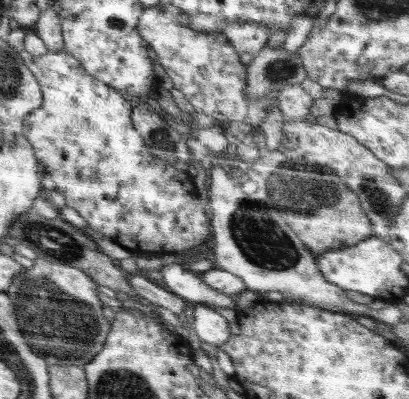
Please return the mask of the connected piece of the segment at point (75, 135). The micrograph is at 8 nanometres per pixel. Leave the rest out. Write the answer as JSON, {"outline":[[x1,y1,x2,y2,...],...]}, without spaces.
{"outline":[[23,50,20,51,20,57,23,63,25,63,25,66,35,75,37,81,39,81,39,87,41,87,42,92,41,106,32,110,24,119,23,135,25,135,25,138,31,143,38,162,44,164,47,176,51,176,53,182,55,182,55,188,61,191,65,196,65,205,77,210,88,222,90,228,101,232,103,236,111,238,115,244,119,244,119,246,123,246,123,248,133,253,144,254,147,252,154,255,164,253,176,254,184,252,195,245,201,245,207,236,211,236,210,214,207,207,204,207,201,204,201,200,199,200,200,191,195,187,194,179,191,178,188,171,175,169,173,165,169,166,163,159,159,159,149,153,149,149,147,149,143,137,141,137,139,131,133,127,132,121,130,120,133,103,128,101,127,96,112,86,87,74,85,69,80,65,80,62,64,50,61,52,47,52,41,56,32,55]]}

